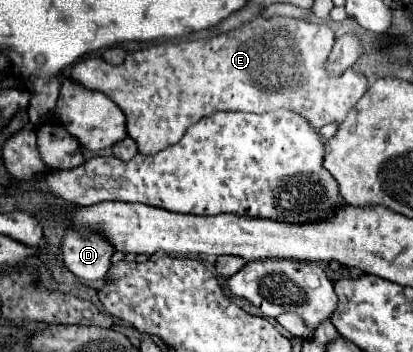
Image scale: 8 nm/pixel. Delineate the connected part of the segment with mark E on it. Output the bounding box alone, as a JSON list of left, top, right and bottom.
[71,17,367,155]

